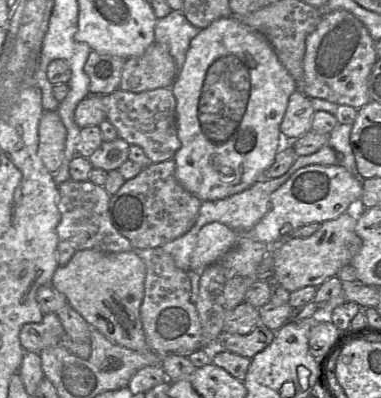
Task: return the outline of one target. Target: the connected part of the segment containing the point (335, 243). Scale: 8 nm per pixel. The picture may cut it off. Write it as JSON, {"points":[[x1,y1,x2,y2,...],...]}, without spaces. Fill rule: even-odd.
{"points":[[347,213,320,224,319,229,306,238,284,240,274,248,275,276,289,292,307,286,319,287,323,282,337,275,344,266,351,265,362,247,362,240,356,233,357,219]]}

